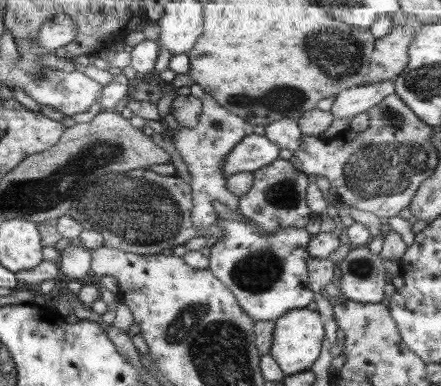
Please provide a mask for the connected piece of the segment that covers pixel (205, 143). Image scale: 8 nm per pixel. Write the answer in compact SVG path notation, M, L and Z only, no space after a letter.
M204 96L201 99L201 114L197 120L197 125L194 128L184 128L180 126L177 132L171 131L172 137L171 142L173 142L175 149L180 154L182 162L187 166L188 172L191 174L191 179L189 181L190 188L193 188L193 201L194 206L192 208L192 223L193 227L197 228L197 236L205 236L205 230L208 226L214 226L219 224L218 216L212 207L212 202L218 202L230 210L237 210L239 197L230 194L225 187L226 177L221 173L221 162L226 156L227 152L244 136L248 136L252 133L252 125L248 124L246 121L242 120L239 116L228 112L226 109L222 108L216 101L213 100L211 96Z

